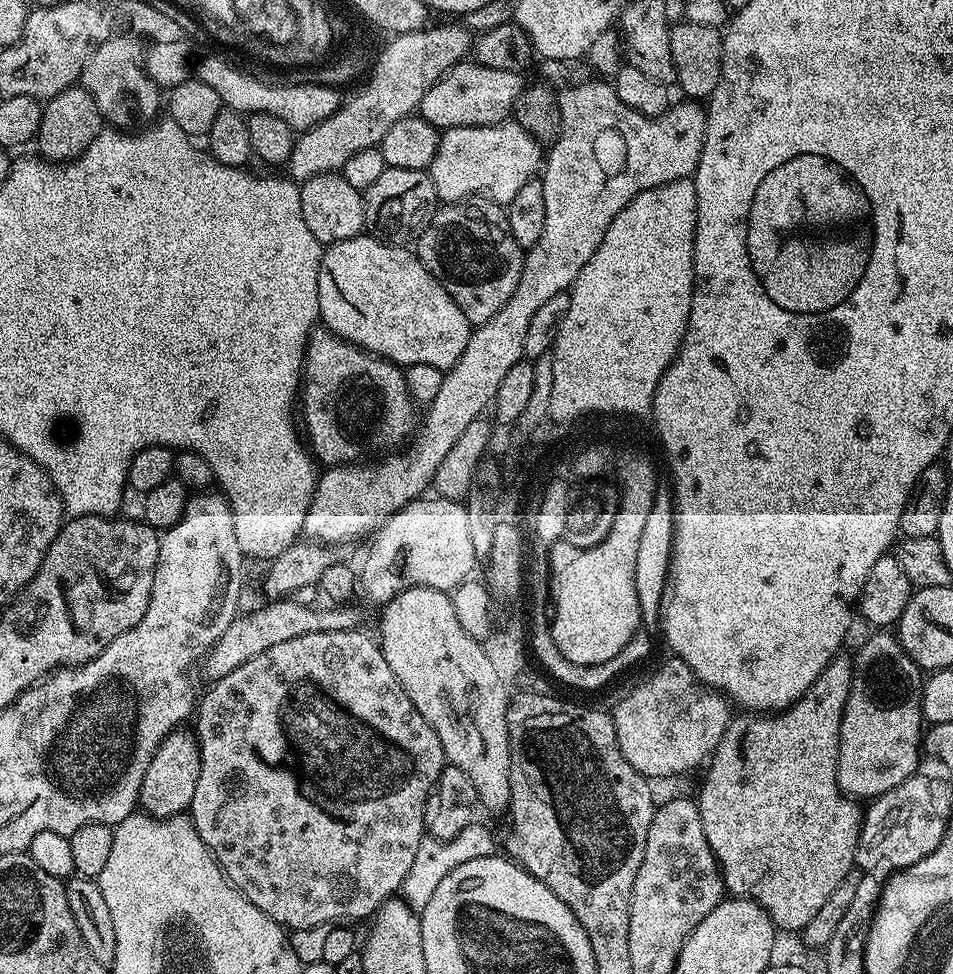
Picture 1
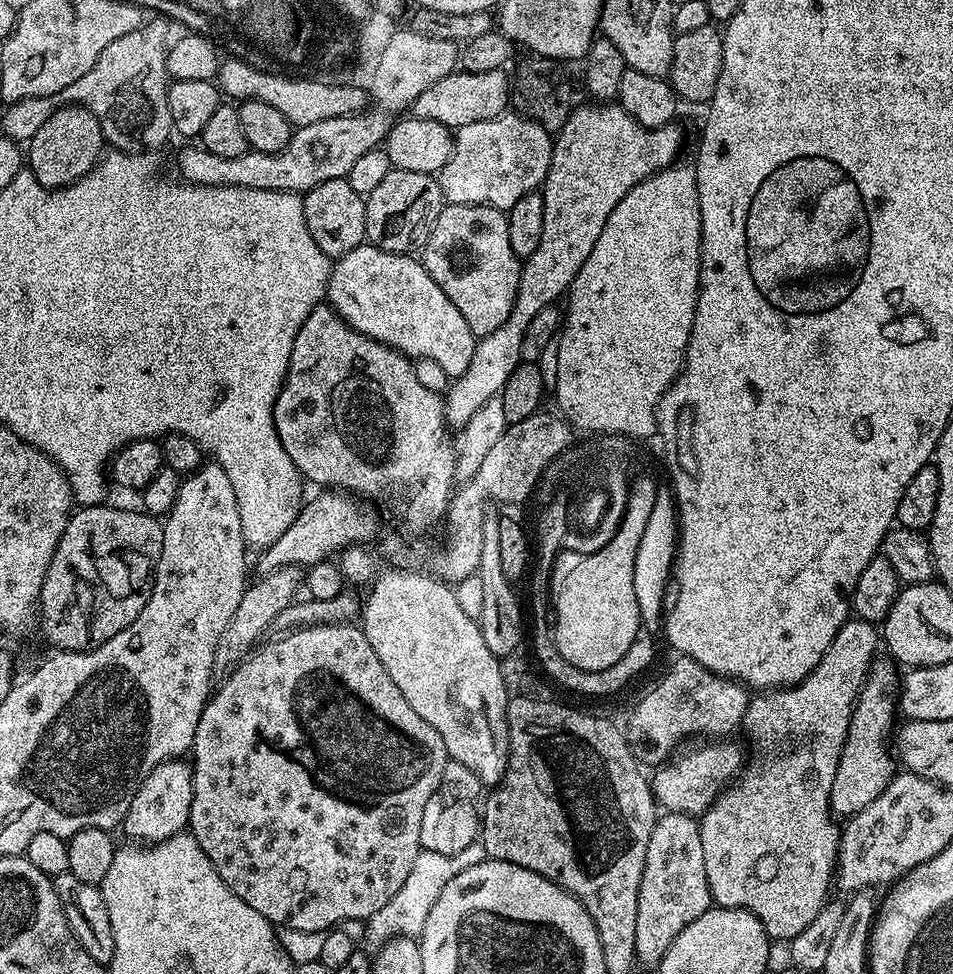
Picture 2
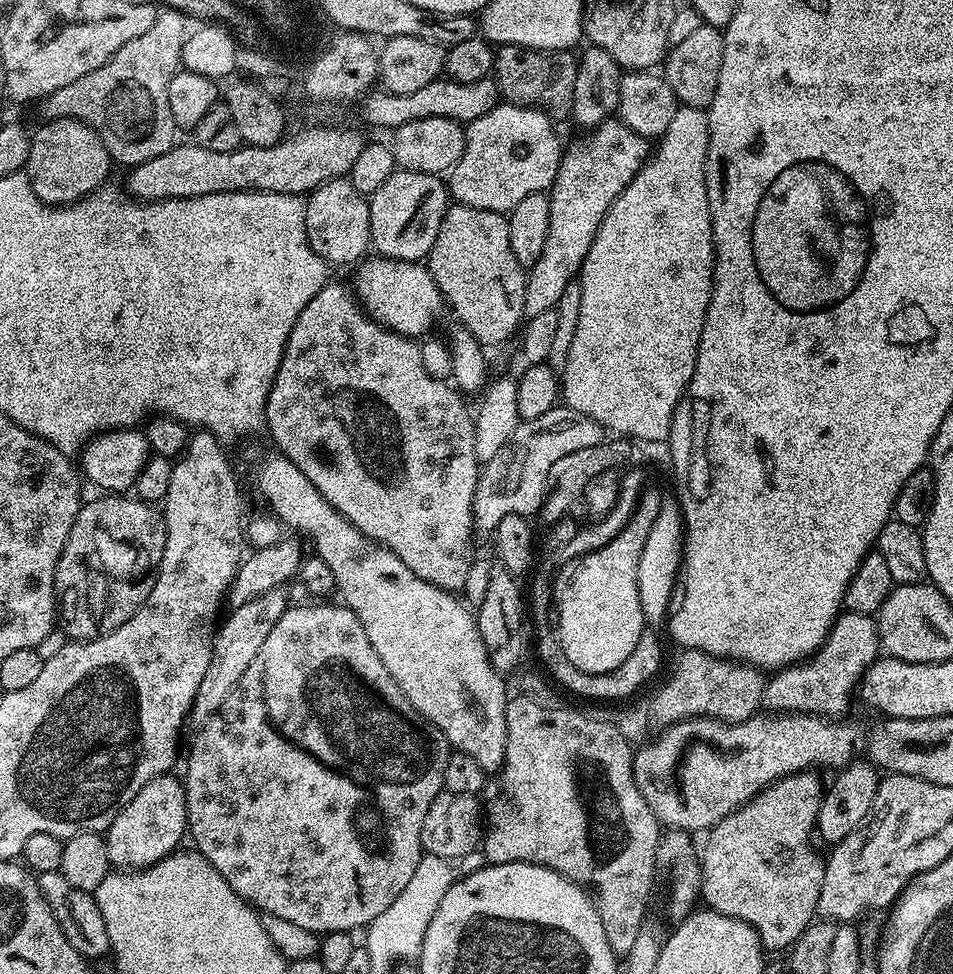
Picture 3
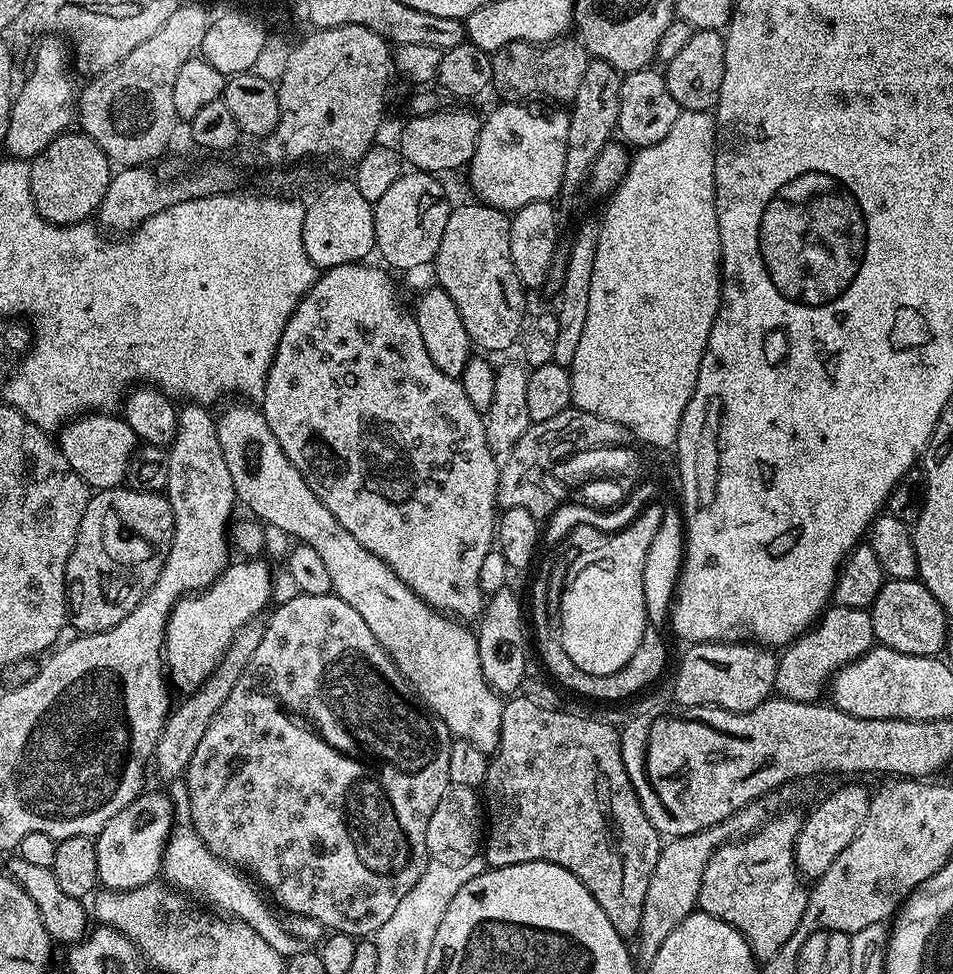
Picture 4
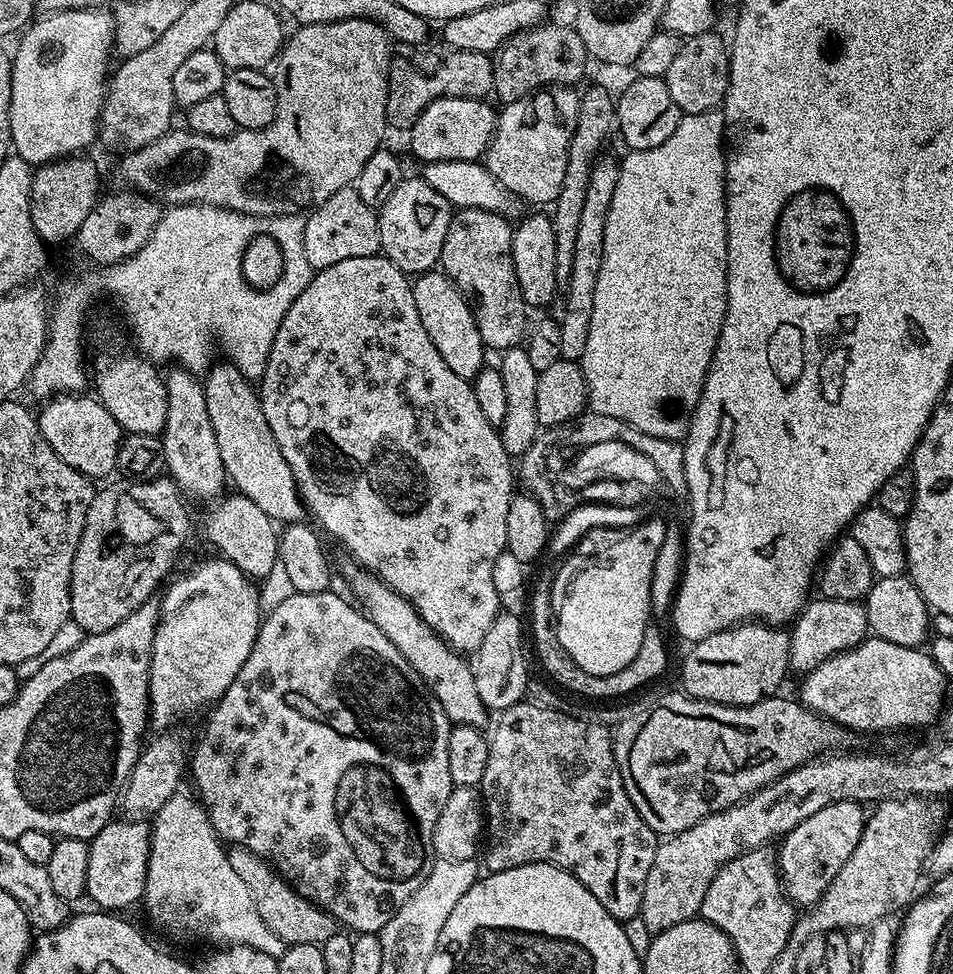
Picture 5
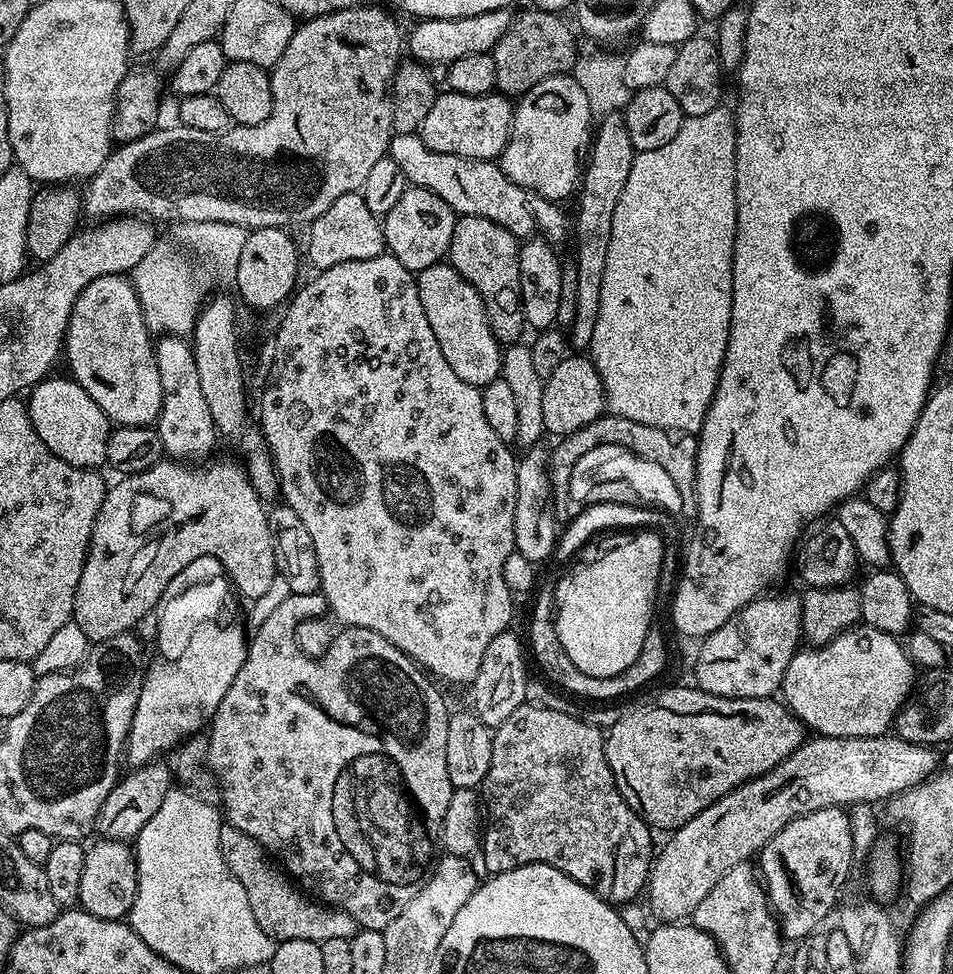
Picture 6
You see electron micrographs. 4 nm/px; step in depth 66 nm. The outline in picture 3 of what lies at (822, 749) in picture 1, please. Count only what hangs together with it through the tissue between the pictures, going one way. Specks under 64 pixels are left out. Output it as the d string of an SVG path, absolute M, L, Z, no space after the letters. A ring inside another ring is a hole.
M841 611L836 621L832 623L832 629L824 639L824 645L814 655L801 663L771 673L770 679L764 685L763 707L772 714L811 712L813 716L843 717L843 712L852 704L852 696L854 700L857 695L866 670L878 659L881 652L880 635L876 629L875 619L866 614ZM815 771L795 772L793 776L784 776L777 780L775 784L768 785L763 792L759 792L752 800L747 800L742 807L730 813L726 818L722 818L707 833L708 841L704 844L704 854L699 857L700 863L700 894L705 904L711 911L729 916L730 918L738 918L742 922L746 922L758 934L760 939L760 947L769 953L780 952L791 949L792 945L798 937L807 930L808 926L813 923L814 917L817 915L816 907L818 906L818 894L822 894L822 878L824 877L825 861L816 853L816 848L812 845L814 841L814 833L816 830L816 819L818 818L818 810L820 802L824 798L826 791L825 785L820 785L820 780Z

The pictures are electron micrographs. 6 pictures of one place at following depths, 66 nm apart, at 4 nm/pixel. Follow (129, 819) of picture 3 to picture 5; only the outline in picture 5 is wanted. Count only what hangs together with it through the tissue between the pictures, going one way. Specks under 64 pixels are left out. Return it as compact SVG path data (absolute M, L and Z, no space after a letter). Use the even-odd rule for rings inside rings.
M113 819L89 843L90 867L86 870L87 899L92 899L97 909L124 910L131 904L139 905L144 898L146 870L150 858L152 838L145 821Z

